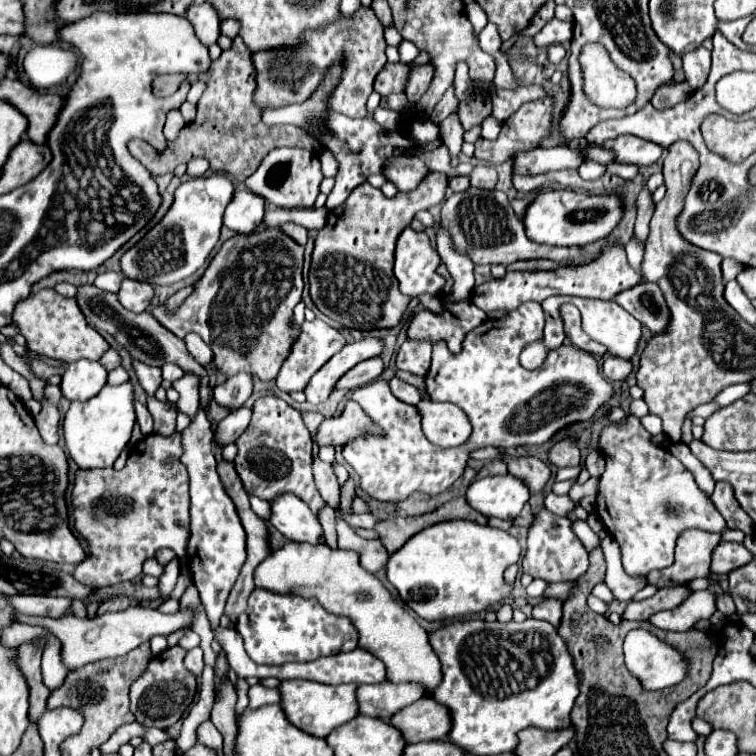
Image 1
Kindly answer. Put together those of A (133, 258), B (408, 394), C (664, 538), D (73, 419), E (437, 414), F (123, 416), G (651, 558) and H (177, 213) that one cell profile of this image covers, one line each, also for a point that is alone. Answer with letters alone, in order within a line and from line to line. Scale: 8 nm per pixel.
A H
B
C G
D F
E

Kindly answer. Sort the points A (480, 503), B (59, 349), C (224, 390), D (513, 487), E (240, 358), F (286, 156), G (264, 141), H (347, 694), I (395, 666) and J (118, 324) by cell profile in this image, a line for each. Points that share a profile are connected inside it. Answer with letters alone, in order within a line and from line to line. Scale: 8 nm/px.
A D
B
C
E
F
G
H
I
J

